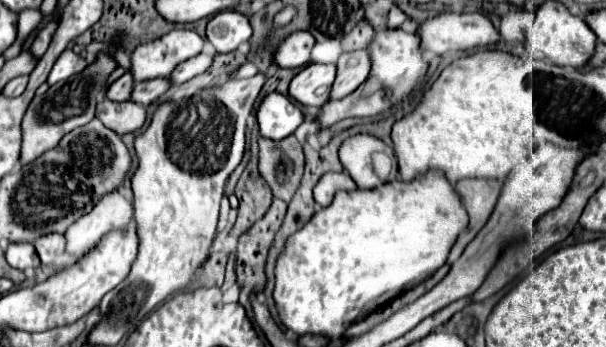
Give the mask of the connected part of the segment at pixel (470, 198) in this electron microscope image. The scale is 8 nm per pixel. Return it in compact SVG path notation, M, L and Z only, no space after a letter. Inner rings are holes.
M462 179L456 183L456 193L464 205L464 209L468 211L470 223L468 227L460 233L460 237L456 239L450 255L448 255L448 265L452 265L460 253L464 251L464 247L476 237L476 233L486 225L488 217L494 211L498 193L500 193L502 183L500 181L482 181L482 179Z

